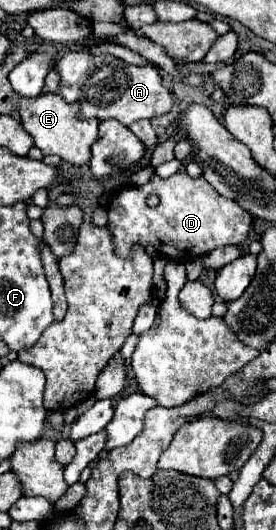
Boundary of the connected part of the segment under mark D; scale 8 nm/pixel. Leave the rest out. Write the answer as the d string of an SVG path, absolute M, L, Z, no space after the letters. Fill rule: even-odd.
M179 170L165 180L153 176L139 188L121 188L111 196L107 210L107 228L115 238L115 252L123 258L131 256L133 244L153 244L159 254L177 262L189 262L219 246L241 244L251 228L251 214L247 210L243 210L235 200L223 198L203 176L191 178L185 170ZM149 194L159 196L159 204L155 208L145 202Z

